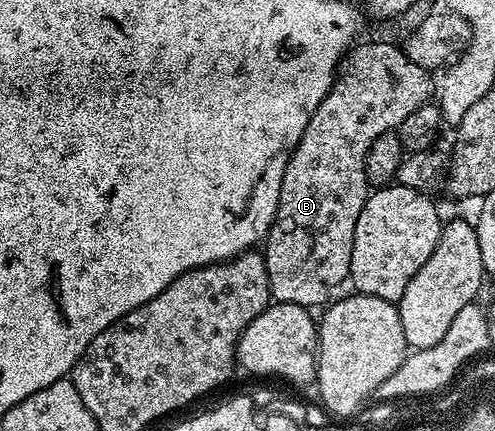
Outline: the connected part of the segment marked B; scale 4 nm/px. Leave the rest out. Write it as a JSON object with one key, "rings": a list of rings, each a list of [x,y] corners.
{"rings":[[[362,43],[347,52],[344,58],[340,60],[340,69],[336,73],[336,80],[332,82],[332,87],[326,93],[324,100],[318,105],[318,109],[314,109],[314,113],[310,117],[310,125],[306,125],[306,133],[302,133],[302,141],[298,141],[298,145],[288,158],[286,173],[282,173],[280,204],[276,210],[272,228],[268,231],[268,237],[262,244],[262,254],[266,261],[266,273],[270,277],[272,299],[277,303],[302,305],[309,309],[317,309],[316,307],[320,306],[320,308],[323,308],[329,302],[331,288],[349,278],[350,257],[354,253],[354,225],[358,225],[358,213],[362,213],[370,194],[370,184],[366,173],[366,165],[364,164],[366,153],[370,149],[370,145],[374,145],[374,141],[378,141],[378,137],[382,137],[382,133],[396,131],[400,123],[406,121],[406,117],[410,117],[410,113],[414,113],[414,109],[421,107],[429,98],[428,91],[424,88],[424,82],[427,81],[429,72],[414,61],[410,61],[410,57],[397,44],[395,47],[392,43]]]}

